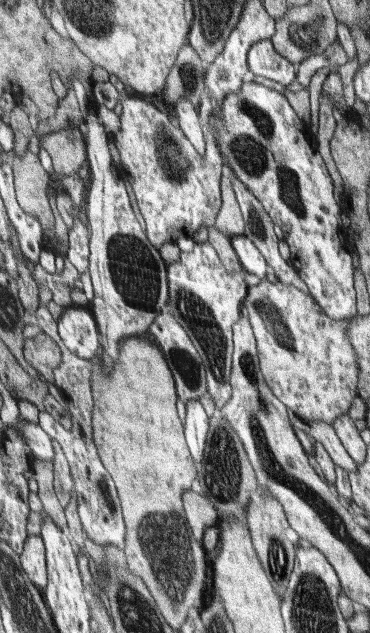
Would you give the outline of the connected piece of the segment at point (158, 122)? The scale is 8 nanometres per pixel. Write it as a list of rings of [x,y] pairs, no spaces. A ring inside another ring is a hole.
[[[205,95],[201,102],[201,122],[203,122],[203,132],[205,132],[205,140],[207,140],[205,158],[194,148],[186,134],[171,124],[171,120],[165,112],[161,112],[153,104],[149,104],[145,100],[137,100],[135,97],[122,96],[120,101],[120,128],[117,133],[111,134],[111,137],[115,140],[115,146],[119,151],[123,172],[127,174],[133,194],[137,197],[135,200],[137,200],[140,214],[146,224],[147,236],[150,237],[151,244],[155,248],[167,243],[175,244],[177,238],[192,237],[197,232],[197,228],[214,225],[222,206],[220,183],[223,157],[216,144],[216,136],[212,132],[212,111],[208,96]]]

